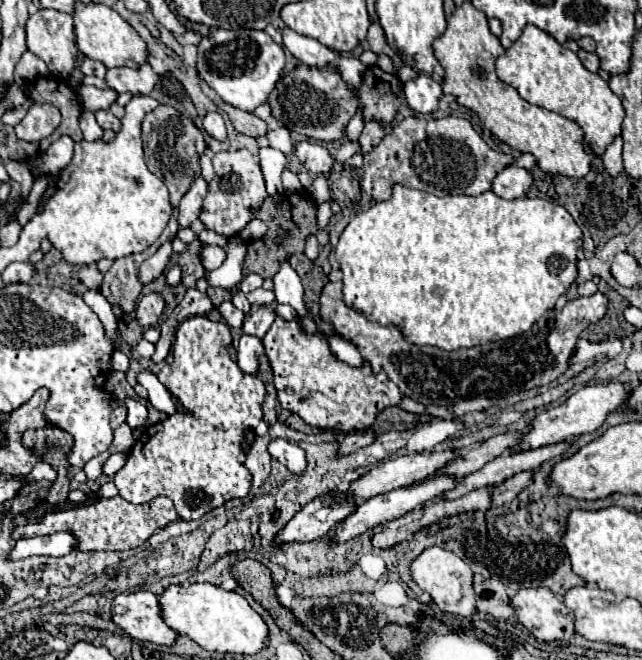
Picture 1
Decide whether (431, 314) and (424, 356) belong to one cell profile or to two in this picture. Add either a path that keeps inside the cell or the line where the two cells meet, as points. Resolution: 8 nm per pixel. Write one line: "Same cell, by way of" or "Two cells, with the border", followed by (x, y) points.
Two cells, with the border (389, 327), (392, 326), (400, 329), (404, 339), (414, 345), (431, 345), (444, 349), (444, 351), (466, 348)

